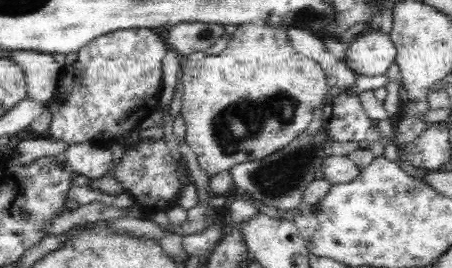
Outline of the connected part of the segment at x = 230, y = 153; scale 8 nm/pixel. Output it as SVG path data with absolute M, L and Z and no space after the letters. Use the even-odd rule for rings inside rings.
M246 23L238 25L236 30L231 34L231 37L229 38L229 41L227 43L227 47L221 54L218 54L216 56L205 56L200 55L193 58L188 58L185 60L185 63L183 63L185 66L184 72L183 72L183 95L181 100L181 115L184 117L184 120L186 121L186 132L185 132L185 141L190 145L190 148L196 153L198 165L200 165L200 169L206 173L206 176L208 176L208 188L209 188L209 180L216 176L216 174L221 173L222 171L229 171L234 165L240 164L241 162L248 162L250 160L258 160L258 158L264 159L269 154L272 154L272 152L276 152L276 150L280 150L282 146L286 146L292 138L296 138L300 132L304 132L304 130L307 130L308 126L310 126L310 121L312 120L312 114L314 114L314 110L322 104L322 100L324 98L328 97L327 92L329 90L329 87L326 83L327 76L324 71L322 71L322 68L313 60L312 57L306 57L305 55L299 54L298 52L295 52L294 49L290 46L290 39L286 37L286 33L280 29L278 26L270 26L270 25L262 25L257 23Z

